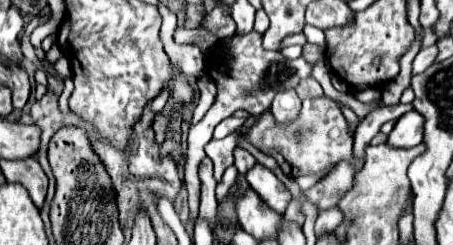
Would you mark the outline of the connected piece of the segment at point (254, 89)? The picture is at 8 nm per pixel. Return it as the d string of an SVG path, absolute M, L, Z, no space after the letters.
M252 31L248 35L234 35L232 37L232 45L230 45L230 57L224 59L222 53L214 51L210 55L210 75L214 77L216 85L218 85L218 95L214 105L208 109L208 113L204 115L204 119L196 125L190 127L188 131L188 153L186 153L186 171L184 171L184 185L188 191L188 205L190 205L190 223L198 217L198 205L200 205L200 181L198 181L198 165L202 161L204 153L204 145L212 139L212 131L214 127L230 117L234 111L244 109L250 115L260 115L266 109L270 109L272 99L278 91L284 89L292 89L298 85L298 81L306 79L312 73L312 65L308 61L304 61L302 57L290 61L284 59L282 53L278 51L266 51L262 49L262 39L260 33Z

